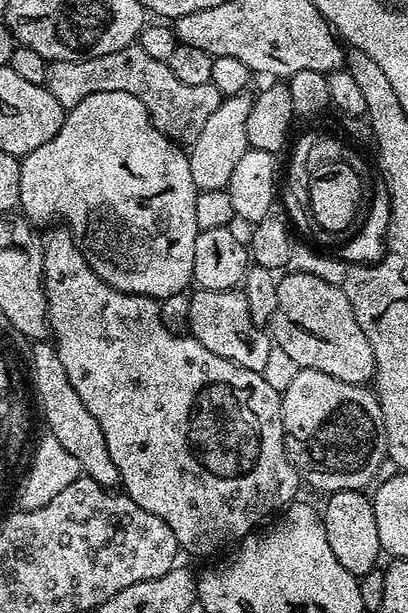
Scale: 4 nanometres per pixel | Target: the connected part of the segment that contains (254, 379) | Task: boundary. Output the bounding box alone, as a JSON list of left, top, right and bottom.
[41,226,299,555]

